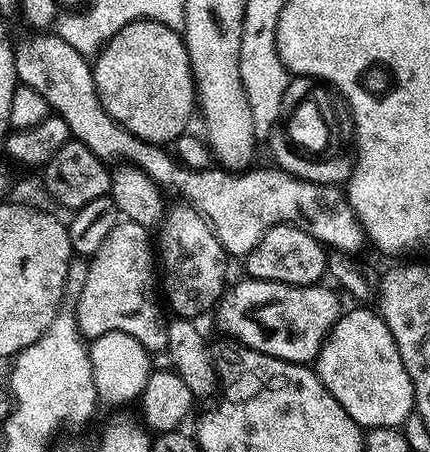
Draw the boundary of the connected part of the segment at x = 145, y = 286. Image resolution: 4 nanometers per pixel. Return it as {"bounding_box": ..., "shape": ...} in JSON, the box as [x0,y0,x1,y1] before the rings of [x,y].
{"bounding_box":[74,220,168,352],"shape":[[[127,220],[119,221],[104,246],[91,257],[88,278],[74,308],[83,337],[93,340],[108,332],[120,331],[136,338],[149,352],[167,349],[168,325],[158,289],[156,246],[150,236],[149,229]]]}

